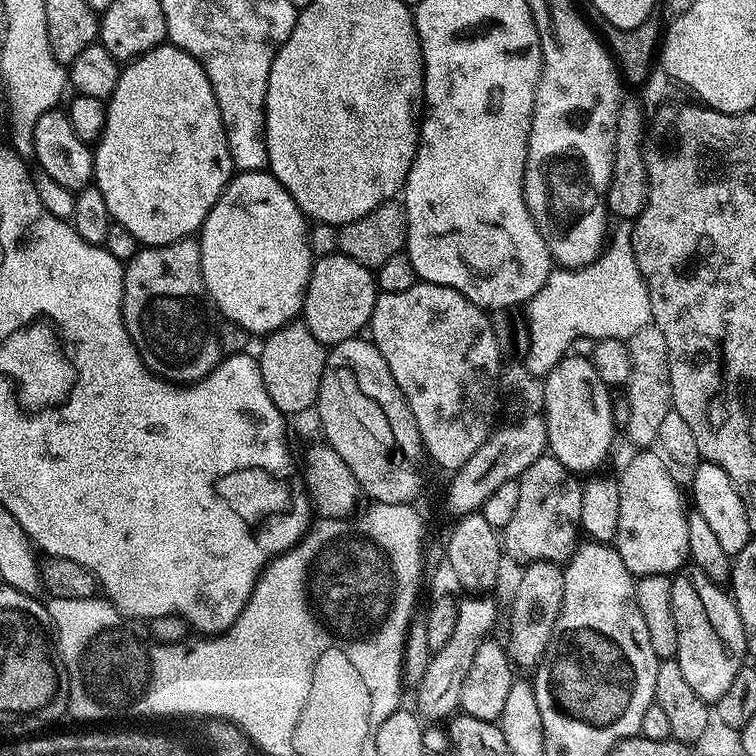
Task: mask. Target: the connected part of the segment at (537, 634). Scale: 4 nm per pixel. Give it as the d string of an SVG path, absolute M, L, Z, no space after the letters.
M530 564L523 569L516 584L516 597L512 600L512 613L508 616L508 658L517 669L539 668L544 652L552 637L558 614L562 610L564 569L559 564Z

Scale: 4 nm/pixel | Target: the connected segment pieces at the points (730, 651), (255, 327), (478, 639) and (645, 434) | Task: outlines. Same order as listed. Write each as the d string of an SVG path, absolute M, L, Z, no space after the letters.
M685 566L672 576L672 609L674 610L674 626L678 626L678 650L675 660L682 666L682 675L686 682L694 689L698 698L714 702L726 694L730 682L734 682L734 674L745 667L748 647L746 634L742 630L742 618L736 609L736 603L731 595L719 588L717 581L702 569L695 566Z
M237 171L233 175L198 233L202 278L217 313L225 321L237 323L251 334L267 334L293 323L303 313L304 295L314 263L308 245L309 227L294 198L271 171Z
M468 594L468 597L465 598L464 601L459 601L456 604L456 609L458 610L458 622L454 622L454 634L450 634L450 642L446 642L446 646L442 646L442 650L433 653L431 658L429 659L428 665L426 666L426 670L423 674L418 678L418 683L420 684L416 688L416 705L414 705L415 711L419 713L421 717L427 718L429 716L429 721L436 722L440 719L439 716L444 716L443 718L448 718L453 715L460 707L460 695L462 694L462 682L466 682L466 673L470 671L470 662L474 662L474 654L478 654L478 648L482 646L484 640L489 639L493 635L492 627L496 624L496 604L491 600L490 595L488 594Z
M655 324L642 326L638 334L627 341L630 346L632 373L626 385L626 394L630 398L630 422L626 427L628 440L640 450L648 450L657 443L661 423L666 414L673 410L672 391L670 390L670 358L666 350L666 338Z

